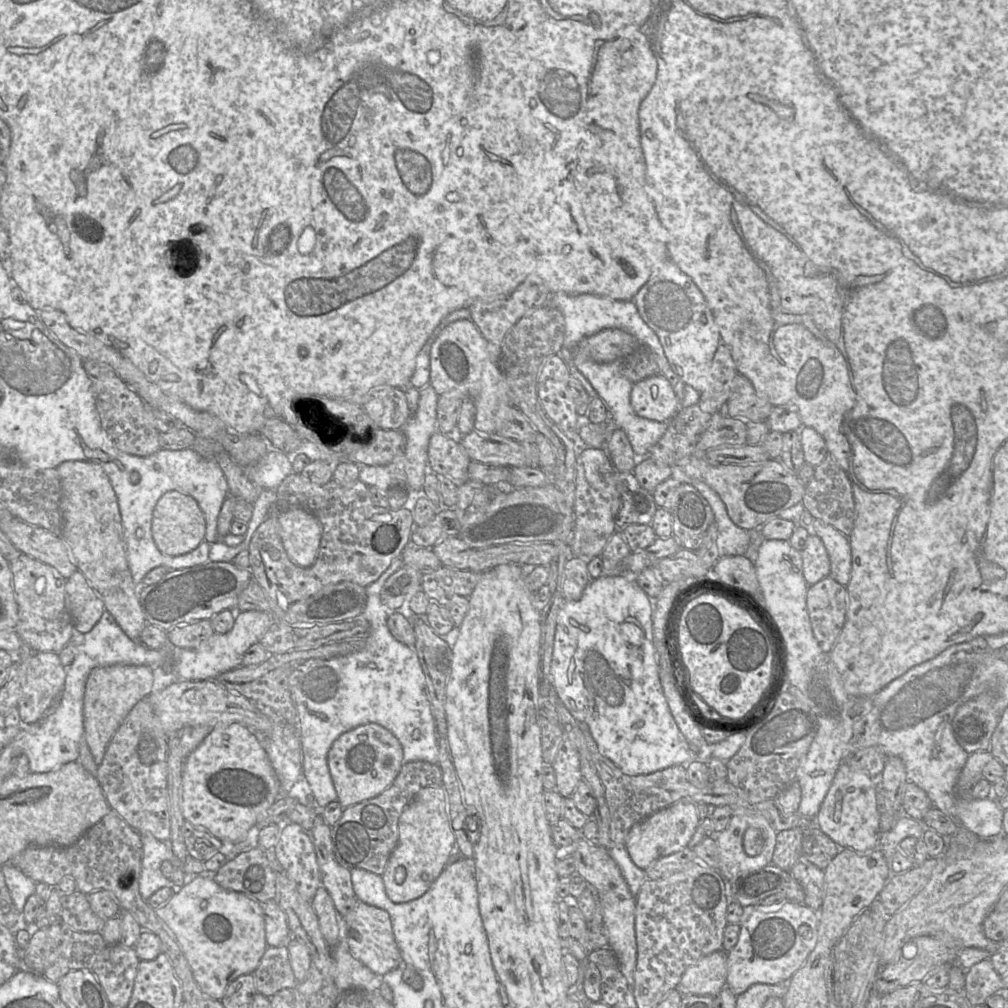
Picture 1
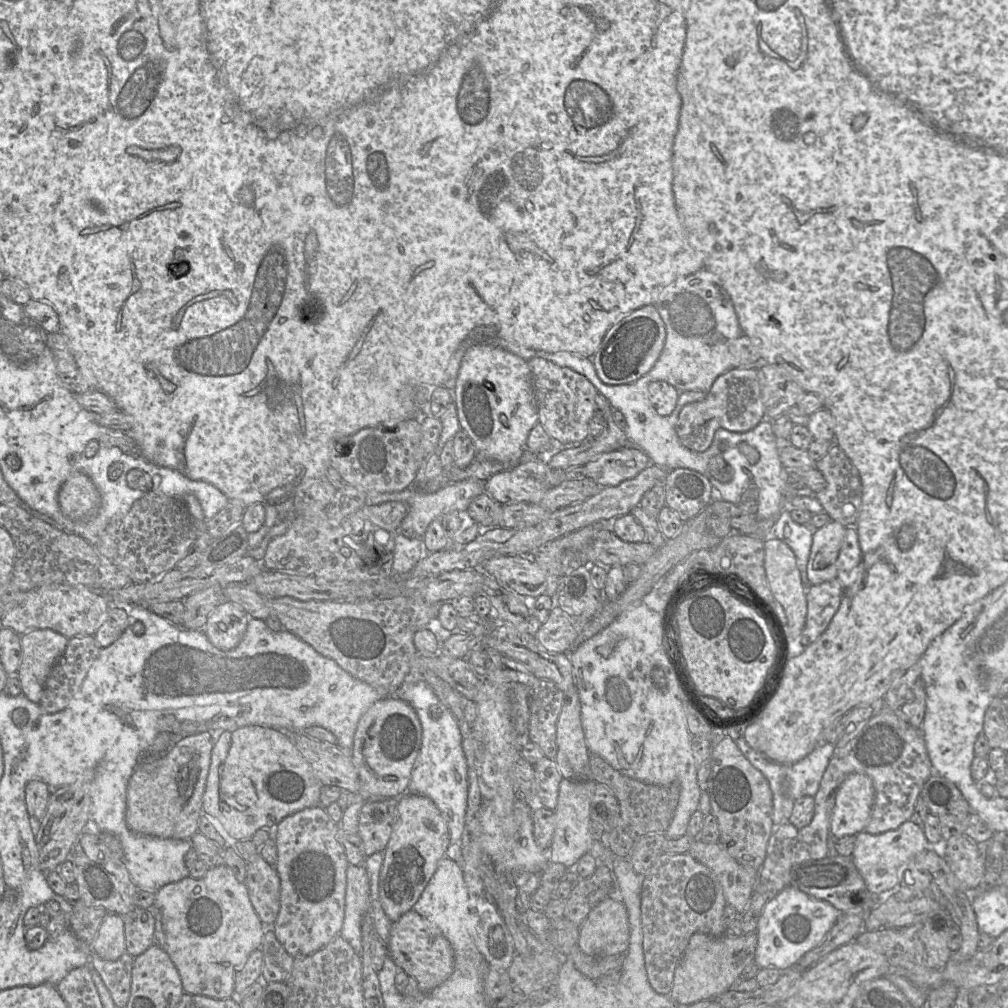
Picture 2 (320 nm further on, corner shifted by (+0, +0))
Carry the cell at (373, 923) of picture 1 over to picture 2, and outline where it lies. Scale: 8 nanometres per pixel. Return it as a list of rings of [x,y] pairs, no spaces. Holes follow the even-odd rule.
[[[413,910],[391,924],[387,953],[400,970],[417,981],[422,993],[428,993],[443,983],[454,969],[454,955],[449,941],[437,927]]]

